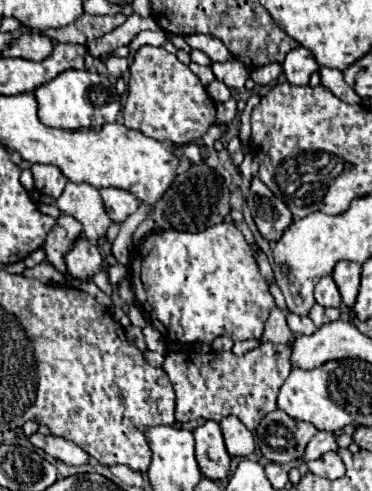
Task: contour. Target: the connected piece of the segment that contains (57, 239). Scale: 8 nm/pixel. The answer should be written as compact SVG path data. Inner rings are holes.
M62 214L58 218L56 230L52 230L52 234L48 234L48 238L46 238L44 246L42 246L44 252L46 252L46 260L62 276L66 276L66 260L64 260L64 256L72 250L72 246L78 240L80 234L82 234L80 222L76 222L76 218L72 218L72 216Z

